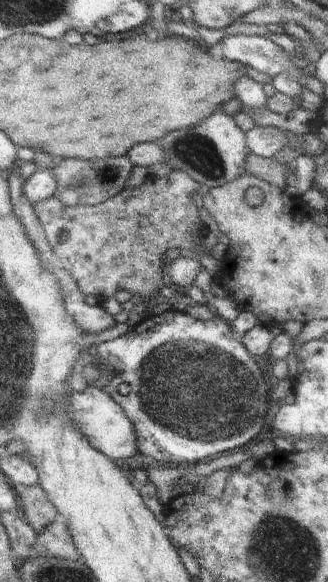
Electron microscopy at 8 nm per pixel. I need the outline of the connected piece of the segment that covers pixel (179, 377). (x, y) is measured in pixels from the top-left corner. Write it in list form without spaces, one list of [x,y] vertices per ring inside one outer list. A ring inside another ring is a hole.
[[[169,310],[161,313],[161,315],[145,315],[143,318],[130,324],[129,331],[113,341],[101,341],[95,349],[95,359],[104,364],[107,369],[112,372],[109,385],[104,387],[106,394],[119,404],[119,407],[125,411],[125,415],[129,416],[129,421],[133,423],[133,431],[135,431],[135,439],[137,439],[137,449],[143,456],[151,456],[155,462],[159,463],[196,463],[201,459],[207,459],[215,453],[223,453],[231,451],[231,449],[246,448],[255,441],[255,437],[259,432],[265,429],[265,415],[267,415],[267,407],[273,398],[274,386],[280,380],[273,374],[274,362],[268,357],[262,355],[252,356],[241,340],[237,338],[230,322],[227,322],[219,315],[215,319],[205,321],[197,320],[184,311]]]

